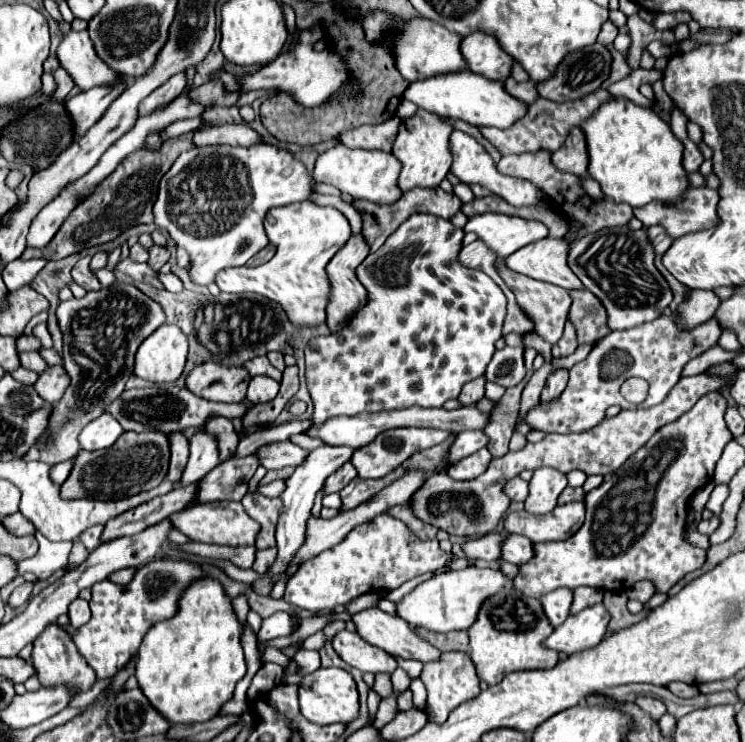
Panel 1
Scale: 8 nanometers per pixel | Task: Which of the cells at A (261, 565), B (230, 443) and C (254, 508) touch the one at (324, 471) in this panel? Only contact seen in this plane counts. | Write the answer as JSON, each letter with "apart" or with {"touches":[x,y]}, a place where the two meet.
{"A":{"touches":[273,560]},"B":"apart","C":{"touches":[277,521]}}

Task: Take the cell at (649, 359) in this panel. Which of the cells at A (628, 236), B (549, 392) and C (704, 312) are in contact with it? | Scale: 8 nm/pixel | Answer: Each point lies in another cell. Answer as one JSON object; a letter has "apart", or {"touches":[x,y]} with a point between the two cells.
{"A":{"touches":[636,326]},"B":{"touches":[560,393]},"C":{"touches":[685,330]}}

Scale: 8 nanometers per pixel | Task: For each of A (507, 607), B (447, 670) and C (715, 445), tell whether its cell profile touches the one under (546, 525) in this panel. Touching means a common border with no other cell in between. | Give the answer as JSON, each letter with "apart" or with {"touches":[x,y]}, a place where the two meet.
{"A":"apart","B":"apart","C":{"touches":[573,532]}}

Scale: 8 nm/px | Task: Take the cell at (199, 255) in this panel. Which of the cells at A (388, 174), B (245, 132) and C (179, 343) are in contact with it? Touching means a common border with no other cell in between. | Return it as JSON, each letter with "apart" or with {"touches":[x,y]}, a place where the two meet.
{"A":{"touches":[312,177]},"B":{"touches":[227,144]},"C":"apart"}

